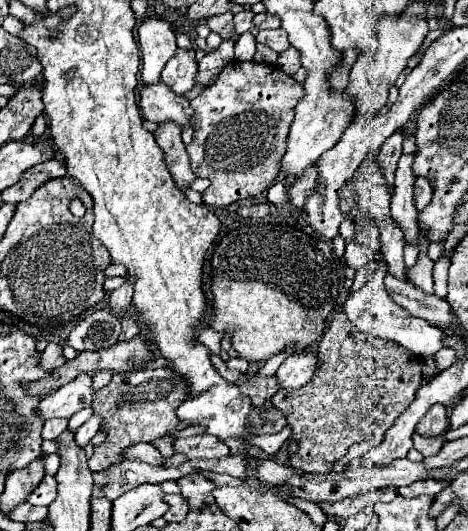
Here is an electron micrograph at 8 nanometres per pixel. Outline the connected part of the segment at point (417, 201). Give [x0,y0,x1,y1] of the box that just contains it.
[414,177,432,209]

